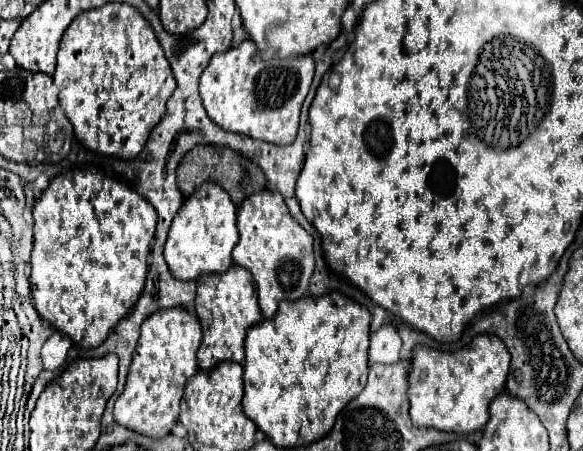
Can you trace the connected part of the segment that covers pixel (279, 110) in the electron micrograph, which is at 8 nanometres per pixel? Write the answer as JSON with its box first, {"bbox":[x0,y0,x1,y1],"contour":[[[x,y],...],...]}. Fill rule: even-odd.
{"bbox":[199,40,315,144],"contour":[[[243,40],[237,48],[229,48],[211,58],[201,74],[199,92],[209,118],[223,130],[265,142],[291,144],[299,128],[301,104],[309,92],[313,74],[315,60],[311,54],[265,60],[253,40]]]}

